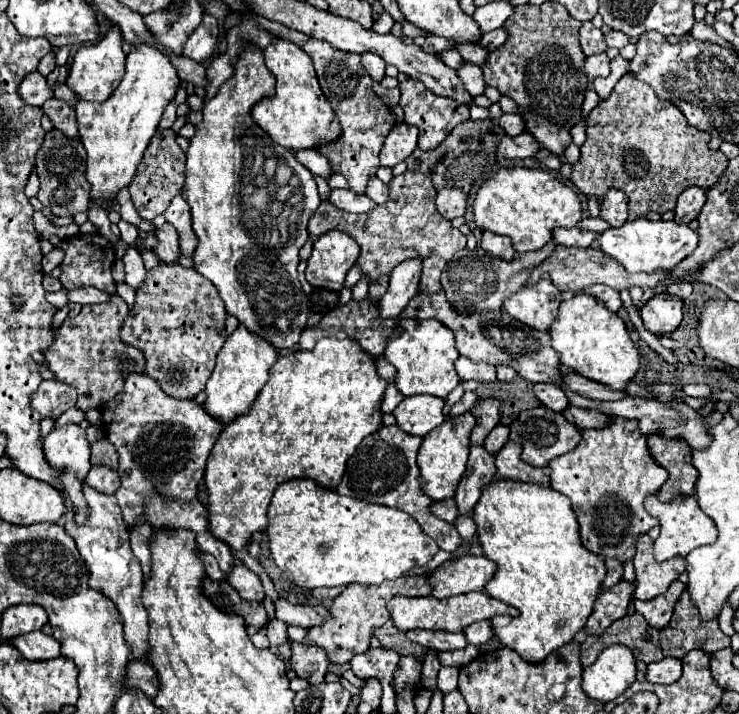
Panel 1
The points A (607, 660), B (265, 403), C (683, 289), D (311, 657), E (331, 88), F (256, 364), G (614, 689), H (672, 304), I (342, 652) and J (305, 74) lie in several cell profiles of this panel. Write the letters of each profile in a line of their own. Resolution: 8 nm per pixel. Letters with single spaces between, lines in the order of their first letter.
A G
B
C
D
E
F
H
I
J

